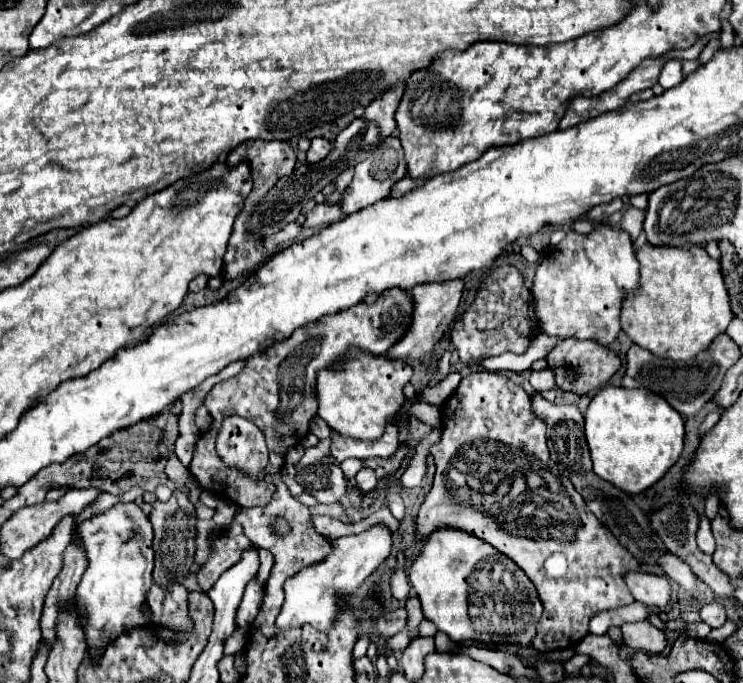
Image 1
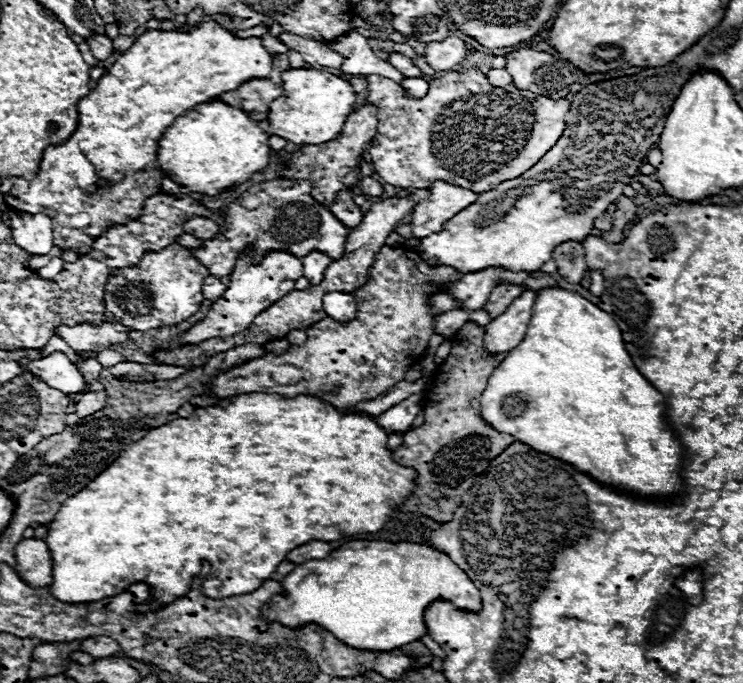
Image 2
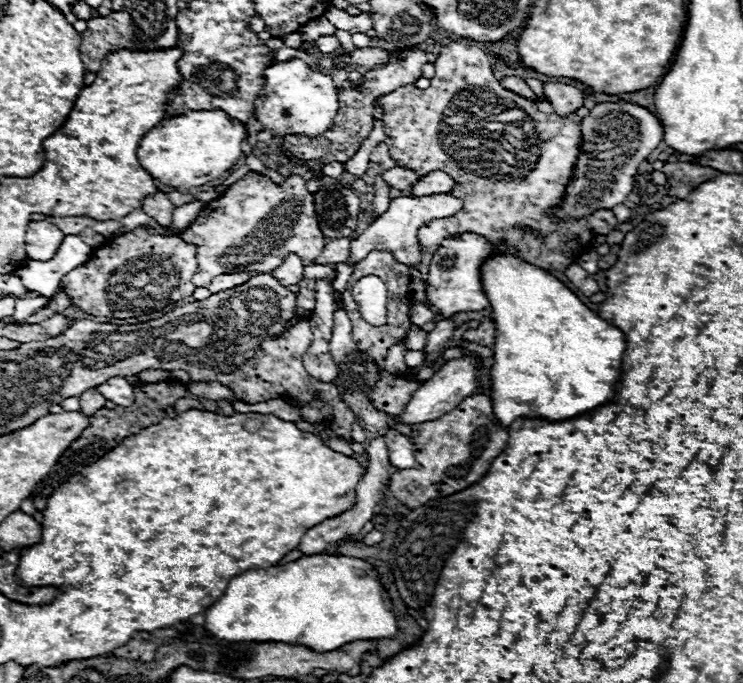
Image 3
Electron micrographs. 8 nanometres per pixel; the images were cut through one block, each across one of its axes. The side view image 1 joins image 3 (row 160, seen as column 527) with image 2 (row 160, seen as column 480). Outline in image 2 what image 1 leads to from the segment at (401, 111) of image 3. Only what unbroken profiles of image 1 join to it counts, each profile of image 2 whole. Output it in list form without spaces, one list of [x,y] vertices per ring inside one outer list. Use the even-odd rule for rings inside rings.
[[[460,68],[460,70],[454,70],[454,72],[446,72],[446,74],[440,76],[440,78],[432,78],[432,80],[430,80],[428,94],[426,94],[424,98],[408,96],[400,84],[396,84],[396,82],[390,80],[390,78],[378,76],[378,74],[368,74],[368,76],[366,76],[366,82],[368,82],[368,102],[378,108],[378,128],[376,128],[376,134],[374,134],[372,144],[370,144],[372,164],[374,164],[374,170],[382,176],[384,182],[388,182],[388,184],[392,184],[392,186],[400,186],[400,188],[430,188],[434,180],[444,180],[444,182],[462,186],[462,188],[466,188],[466,190],[472,190],[472,192],[476,192],[476,194],[494,190],[500,182],[522,176],[526,170],[530,170],[530,168],[558,142],[558,138],[562,136],[562,132],[564,132],[564,128],[566,128],[564,116],[566,116],[566,112],[570,110],[570,102],[568,102],[566,98],[552,100],[552,98],[546,98],[546,96],[536,96],[536,98],[530,102],[530,98],[518,96],[518,94],[510,94],[510,92],[506,92],[506,90],[502,90],[502,88],[496,88],[496,86],[492,86],[492,84],[488,82],[486,74],[482,74],[478,68]],[[500,156],[502,156],[502,158],[500,158]],[[494,162],[500,163],[498,164],[498,166],[500,166],[498,170],[494,170]]]

